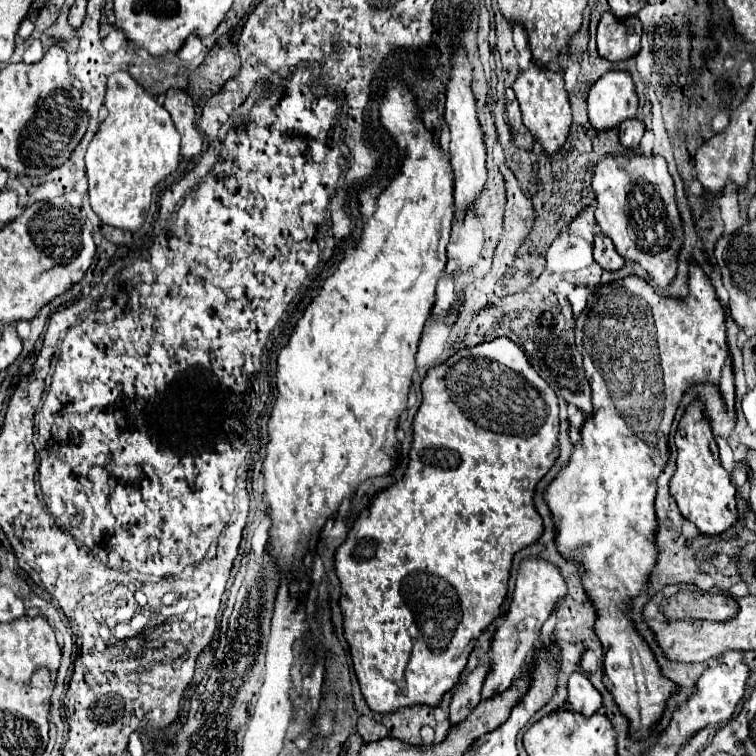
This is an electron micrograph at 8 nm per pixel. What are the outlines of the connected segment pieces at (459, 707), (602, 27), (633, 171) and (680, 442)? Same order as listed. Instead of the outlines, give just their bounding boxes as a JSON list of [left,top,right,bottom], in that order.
[[450,664,490,724],[598,12,642,62],[592,154,684,288],[670,400,738,534]]

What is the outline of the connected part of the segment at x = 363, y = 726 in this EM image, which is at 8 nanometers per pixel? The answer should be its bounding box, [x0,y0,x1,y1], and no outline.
[358,716,388,742]

